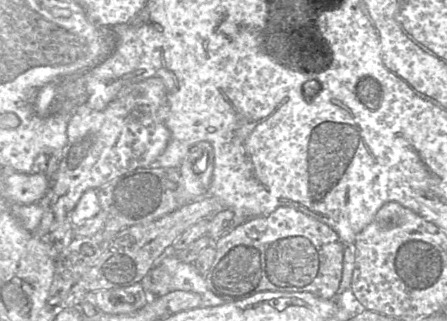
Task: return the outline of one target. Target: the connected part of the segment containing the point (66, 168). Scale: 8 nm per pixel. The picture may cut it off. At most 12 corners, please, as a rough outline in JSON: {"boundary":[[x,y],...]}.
{"boundary":[[159,77],[69,117],[33,233],[85,191],[155,164],[170,140]]}

